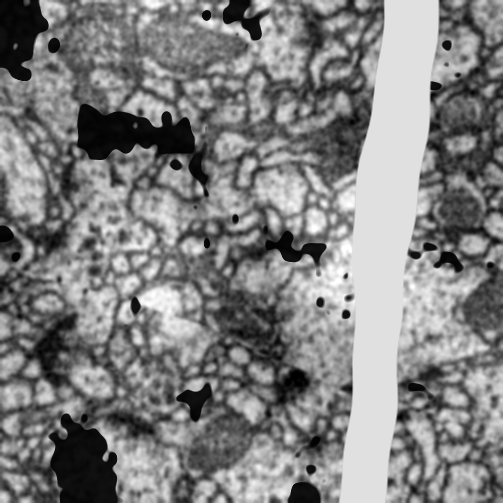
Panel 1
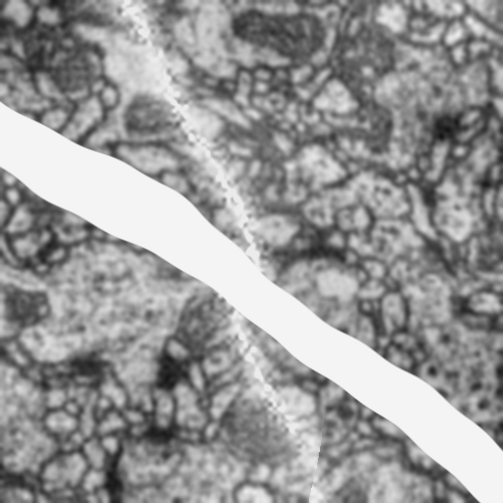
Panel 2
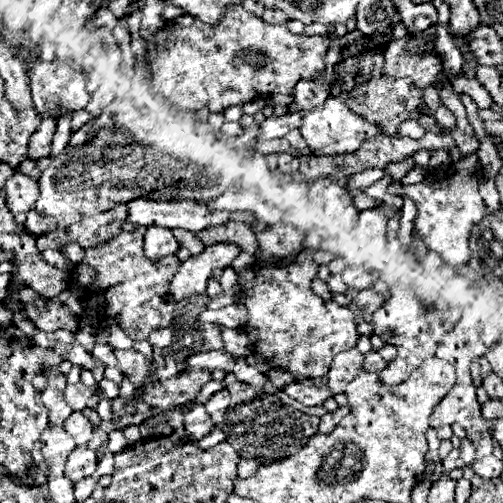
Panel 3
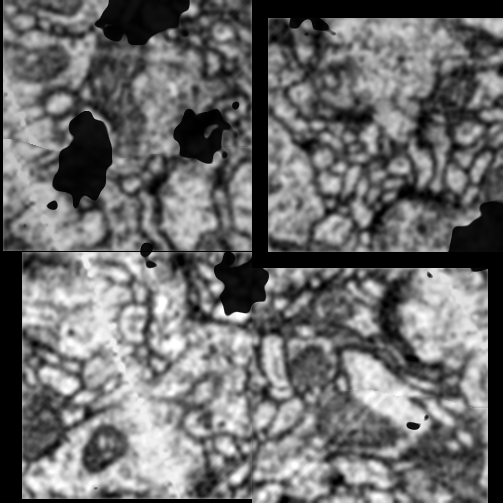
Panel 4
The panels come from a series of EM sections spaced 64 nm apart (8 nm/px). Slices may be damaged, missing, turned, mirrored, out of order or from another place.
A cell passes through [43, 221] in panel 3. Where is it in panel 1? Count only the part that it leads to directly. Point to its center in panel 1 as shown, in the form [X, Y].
[472, 244]

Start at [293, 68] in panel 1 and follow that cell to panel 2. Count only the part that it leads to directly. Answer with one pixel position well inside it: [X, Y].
[223, 24]

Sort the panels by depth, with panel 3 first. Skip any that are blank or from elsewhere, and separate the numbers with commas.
3, 4, 2, 1

